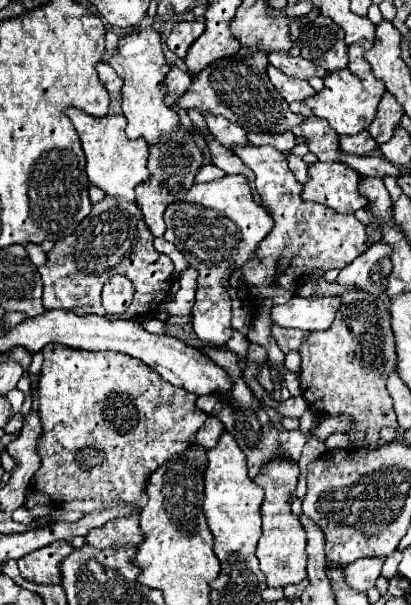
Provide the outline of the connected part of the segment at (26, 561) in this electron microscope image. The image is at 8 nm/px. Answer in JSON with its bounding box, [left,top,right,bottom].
[18,541,74,585]

